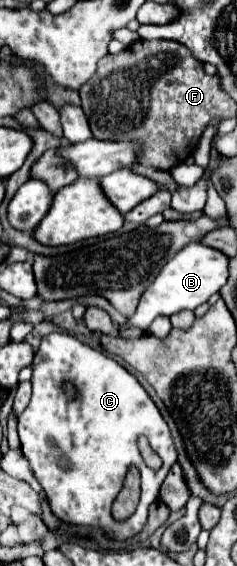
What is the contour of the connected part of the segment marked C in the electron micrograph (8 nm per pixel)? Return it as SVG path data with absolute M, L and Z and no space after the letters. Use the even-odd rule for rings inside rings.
M50 333L42 339L32 371L32 399L18 417L18 435L22 453L46 491L54 517L62 523L100 527L114 541L138 535L146 527L148 507L156 501L164 477L176 463L174 441L158 407L120 363L68 333ZM64 379L76 381L80 399L64 395L60 389ZM138 435L148 437L152 449L160 455L162 467L158 471L144 463L136 447ZM128 465L140 469L142 495L136 511L128 519L116 521L112 517L112 503L122 489Z

